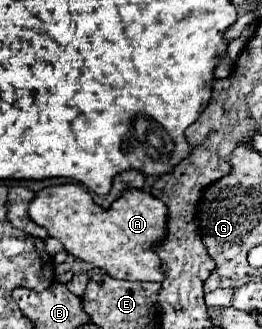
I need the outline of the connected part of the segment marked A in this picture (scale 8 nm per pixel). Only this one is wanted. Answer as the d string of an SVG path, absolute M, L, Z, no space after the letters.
M81 184L51 186L35 196L29 206L29 216L35 224L49 230L49 236L57 238L71 256L105 270L117 280L165 280L161 258L153 248L167 236L167 206L145 190L131 188L109 210L103 210Z

